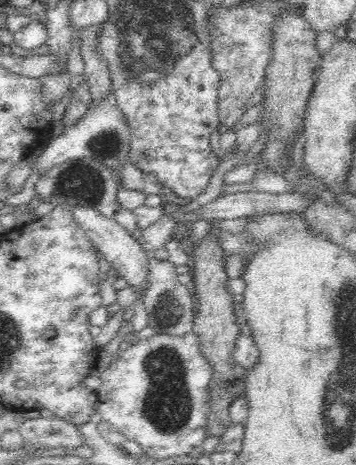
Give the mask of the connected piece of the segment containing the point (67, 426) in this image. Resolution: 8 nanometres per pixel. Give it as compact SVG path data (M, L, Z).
M57 416L56 418L25 419L17 430L26 442L38 447L78 447L83 445L77 425Z

